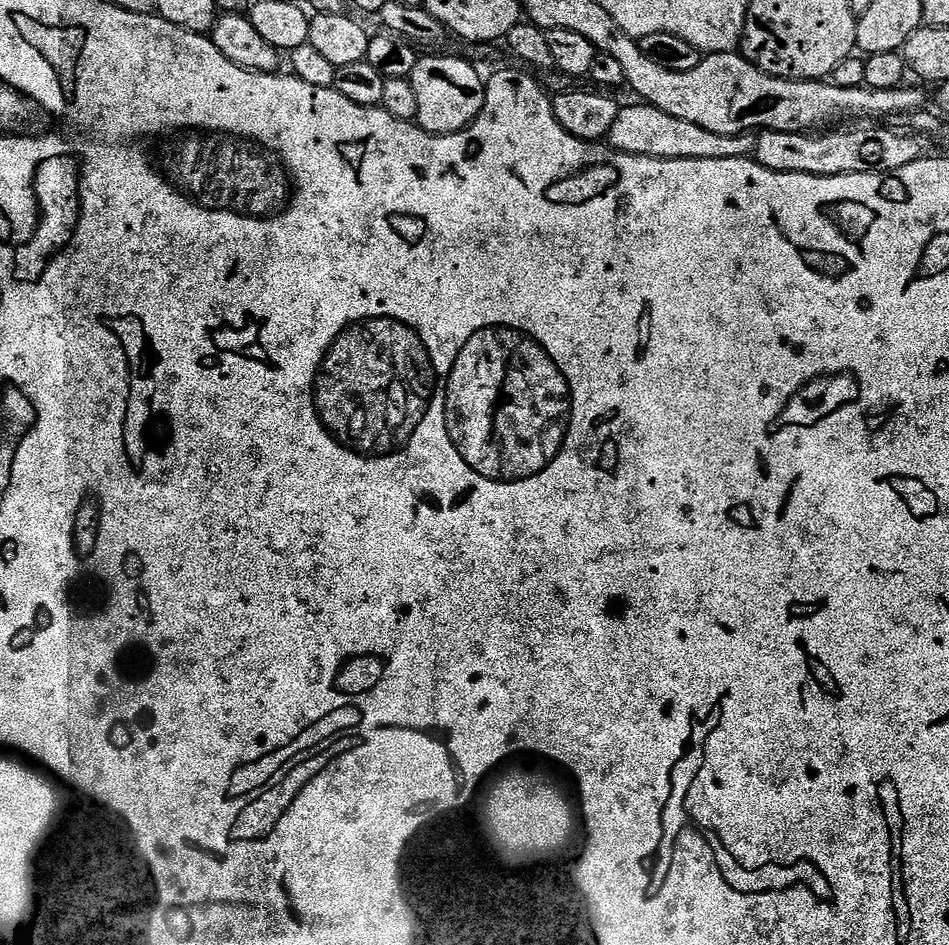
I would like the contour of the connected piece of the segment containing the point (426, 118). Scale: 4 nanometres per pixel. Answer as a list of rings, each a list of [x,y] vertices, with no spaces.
[[[421,55],[410,79],[414,86],[414,95],[418,97],[415,123],[438,136],[467,128],[484,105],[485,77],[480,77],[480,72],[474,65],[467,64],[456,56]]]

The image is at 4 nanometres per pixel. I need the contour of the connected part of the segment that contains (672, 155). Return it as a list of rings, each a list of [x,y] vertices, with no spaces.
[[[635,103],[629,108],[628,105],[621,107],[618,118],[614,118],[614,124],[608,130],[607,143],[618,152],[663,160],[713,160],[753,155],[756,136],[752,132],[741,132],[739,136],[714,134],[710,130],[702,130],[702,126],[694,126],[694,122],[682,122],[682,118],[674,118],[649,104]]]

